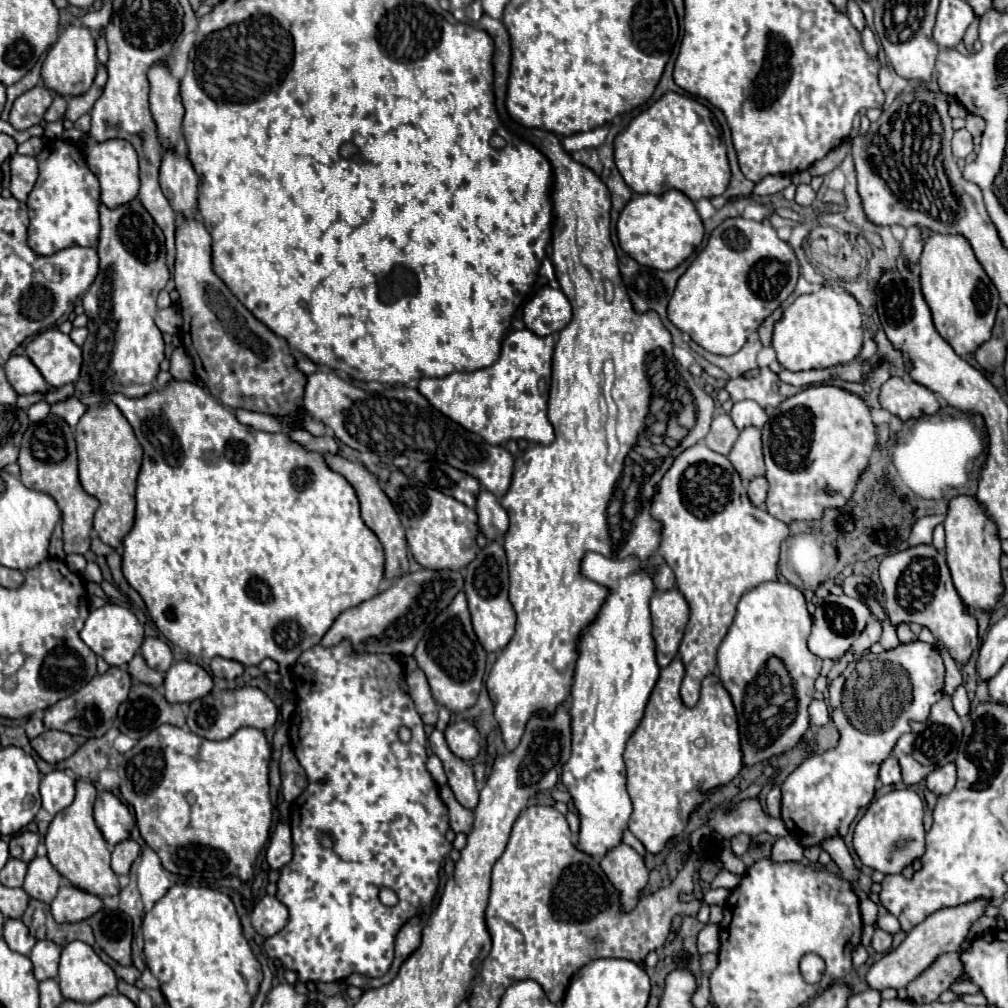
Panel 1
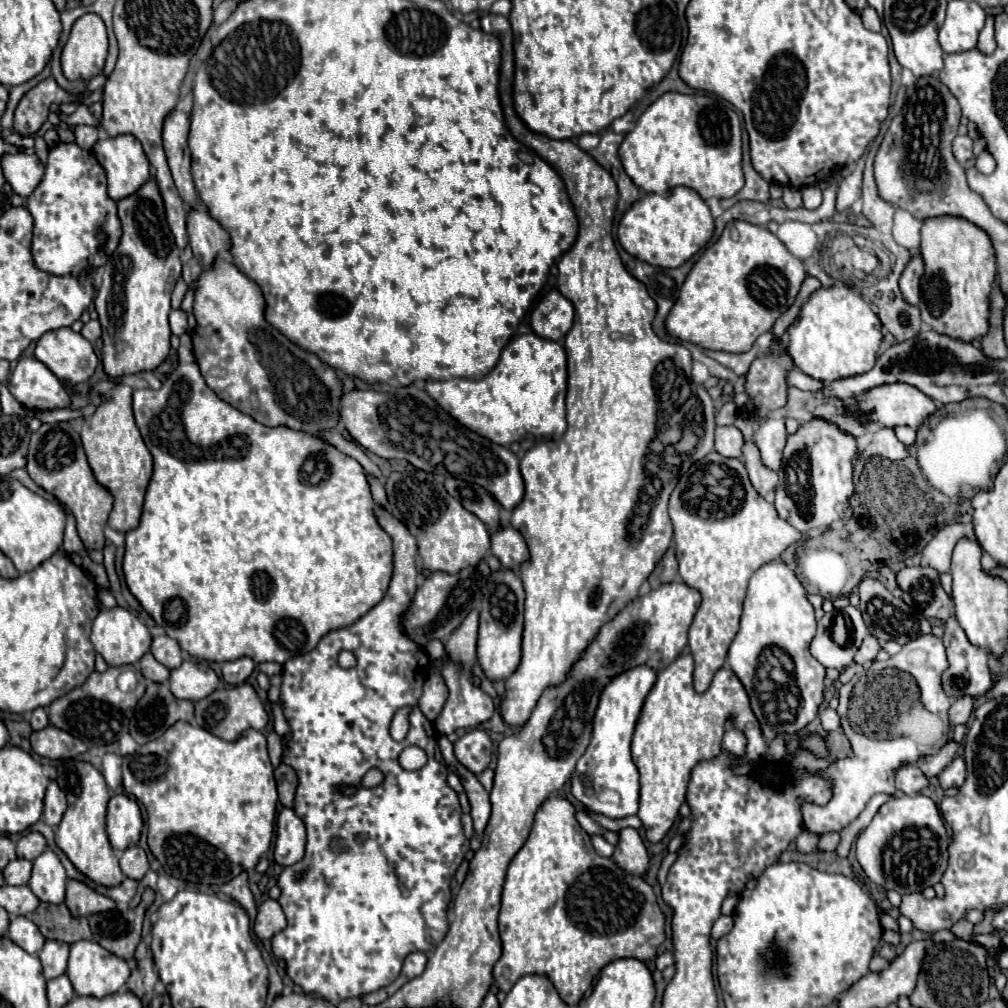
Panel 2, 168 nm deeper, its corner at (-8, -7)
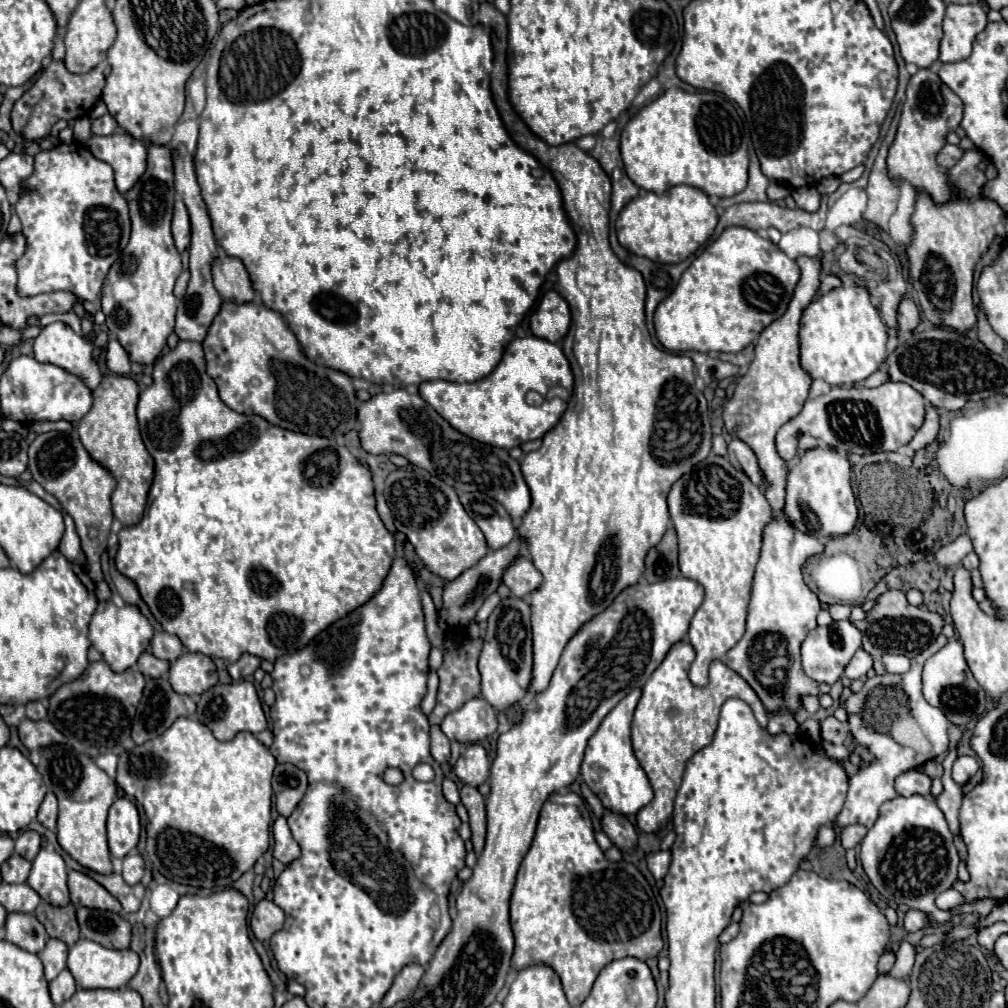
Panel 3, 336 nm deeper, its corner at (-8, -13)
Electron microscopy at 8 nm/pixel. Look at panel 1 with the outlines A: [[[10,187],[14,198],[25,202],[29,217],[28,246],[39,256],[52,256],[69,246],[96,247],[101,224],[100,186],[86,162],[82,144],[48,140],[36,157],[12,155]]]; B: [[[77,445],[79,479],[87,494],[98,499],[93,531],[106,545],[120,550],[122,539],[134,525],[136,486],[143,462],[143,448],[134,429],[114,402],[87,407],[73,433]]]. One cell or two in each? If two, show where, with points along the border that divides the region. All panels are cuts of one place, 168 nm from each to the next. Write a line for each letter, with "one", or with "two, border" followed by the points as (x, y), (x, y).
A: two, border (35, 157), (38, 172), (25, 201)
B: one

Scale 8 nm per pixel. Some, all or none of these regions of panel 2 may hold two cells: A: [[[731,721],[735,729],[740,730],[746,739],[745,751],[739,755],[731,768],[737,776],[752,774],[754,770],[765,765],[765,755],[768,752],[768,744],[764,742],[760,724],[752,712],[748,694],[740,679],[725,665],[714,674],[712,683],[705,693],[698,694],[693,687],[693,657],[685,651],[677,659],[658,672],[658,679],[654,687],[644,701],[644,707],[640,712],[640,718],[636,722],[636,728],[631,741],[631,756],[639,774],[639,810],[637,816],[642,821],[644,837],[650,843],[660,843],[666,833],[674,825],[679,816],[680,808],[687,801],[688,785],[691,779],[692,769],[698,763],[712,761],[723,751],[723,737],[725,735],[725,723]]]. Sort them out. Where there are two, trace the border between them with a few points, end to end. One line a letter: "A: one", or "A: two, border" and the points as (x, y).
A: one

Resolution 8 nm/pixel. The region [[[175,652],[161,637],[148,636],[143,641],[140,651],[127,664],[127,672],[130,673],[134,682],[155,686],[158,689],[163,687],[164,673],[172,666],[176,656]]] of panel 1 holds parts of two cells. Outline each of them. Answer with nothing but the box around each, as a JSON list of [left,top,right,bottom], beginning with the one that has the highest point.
[[138,636,177,675],[126,652,163,689]]

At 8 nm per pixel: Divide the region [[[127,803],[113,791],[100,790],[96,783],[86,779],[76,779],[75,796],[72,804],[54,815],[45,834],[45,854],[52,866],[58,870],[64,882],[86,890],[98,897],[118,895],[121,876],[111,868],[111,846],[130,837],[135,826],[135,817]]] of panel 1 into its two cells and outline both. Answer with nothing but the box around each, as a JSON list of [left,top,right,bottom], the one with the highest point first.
[[45,779,121,897],[93,790,135,847]]

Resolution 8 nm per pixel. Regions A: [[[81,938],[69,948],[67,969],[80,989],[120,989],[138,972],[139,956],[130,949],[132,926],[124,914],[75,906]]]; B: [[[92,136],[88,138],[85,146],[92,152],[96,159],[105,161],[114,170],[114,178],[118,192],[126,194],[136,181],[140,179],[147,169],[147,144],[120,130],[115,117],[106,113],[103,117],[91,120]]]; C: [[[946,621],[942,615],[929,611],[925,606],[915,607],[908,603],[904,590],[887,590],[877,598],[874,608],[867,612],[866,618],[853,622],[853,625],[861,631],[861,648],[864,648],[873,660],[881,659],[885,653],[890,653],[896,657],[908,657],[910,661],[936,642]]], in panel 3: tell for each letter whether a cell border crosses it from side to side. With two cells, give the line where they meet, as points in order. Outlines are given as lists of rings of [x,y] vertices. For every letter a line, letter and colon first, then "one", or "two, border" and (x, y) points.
A: two, border (81, 938), (90, 938), (106, 947), (115, 947), (117, 949), (129, 948)
B: two, border (120, 130), (104, 135), (92, 134)
C: one

